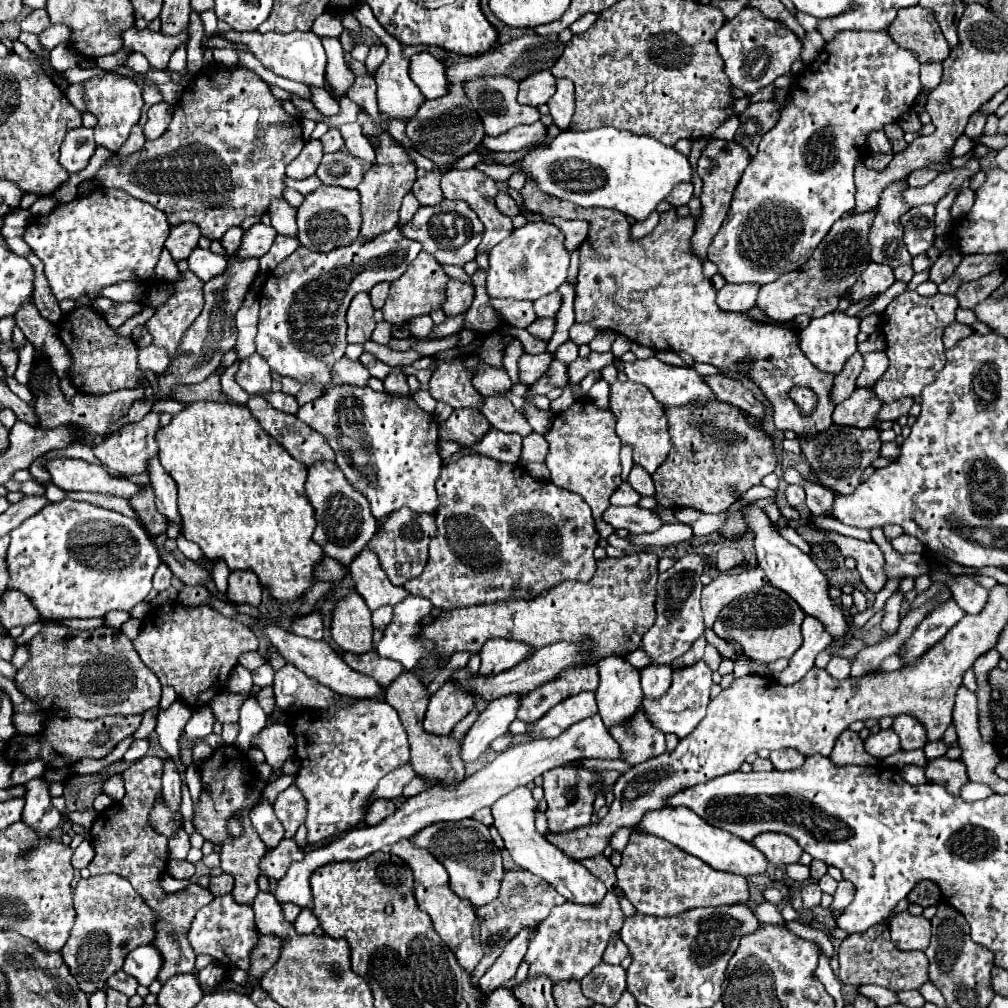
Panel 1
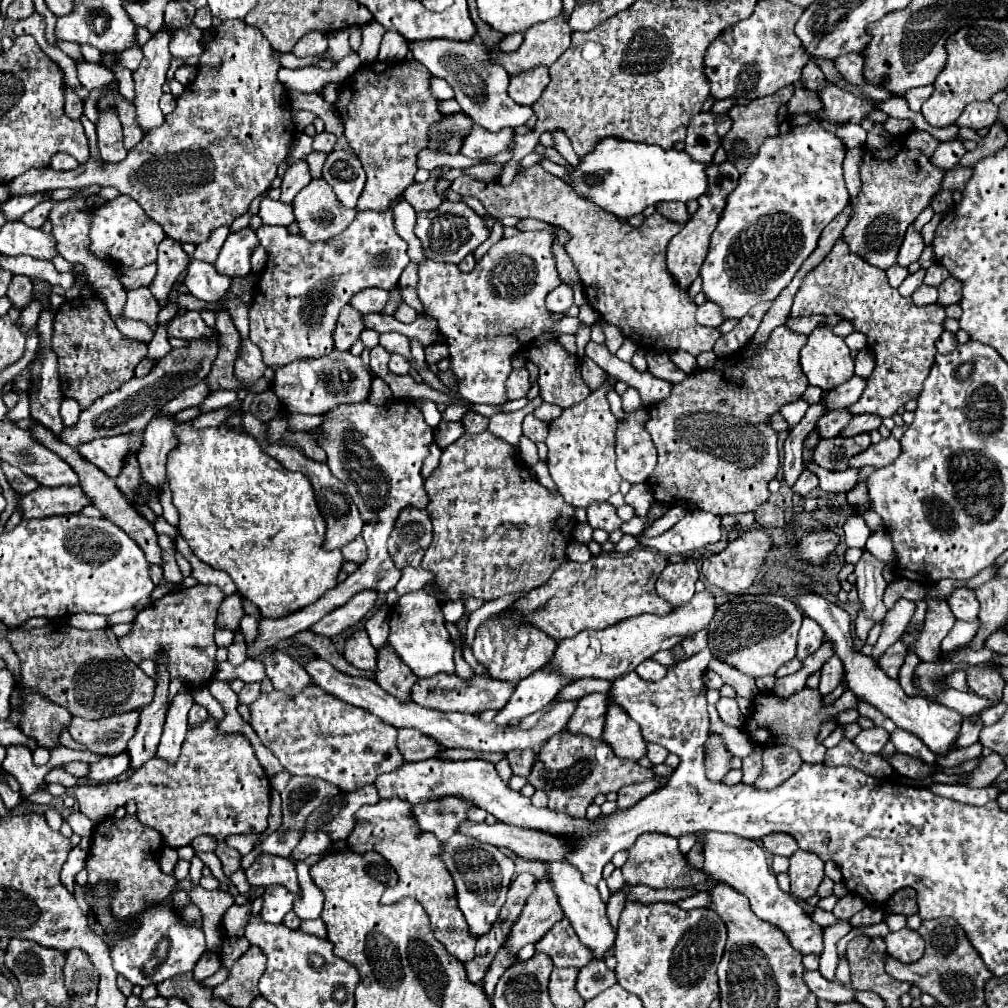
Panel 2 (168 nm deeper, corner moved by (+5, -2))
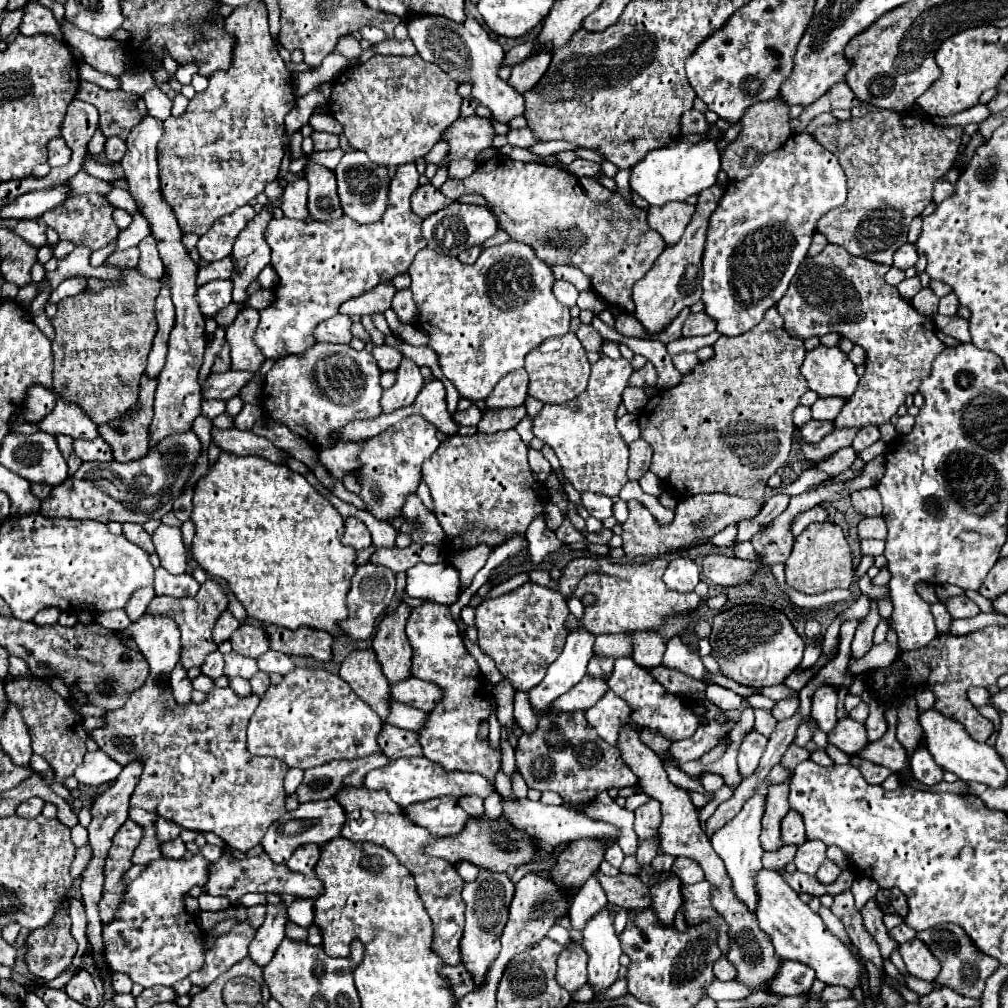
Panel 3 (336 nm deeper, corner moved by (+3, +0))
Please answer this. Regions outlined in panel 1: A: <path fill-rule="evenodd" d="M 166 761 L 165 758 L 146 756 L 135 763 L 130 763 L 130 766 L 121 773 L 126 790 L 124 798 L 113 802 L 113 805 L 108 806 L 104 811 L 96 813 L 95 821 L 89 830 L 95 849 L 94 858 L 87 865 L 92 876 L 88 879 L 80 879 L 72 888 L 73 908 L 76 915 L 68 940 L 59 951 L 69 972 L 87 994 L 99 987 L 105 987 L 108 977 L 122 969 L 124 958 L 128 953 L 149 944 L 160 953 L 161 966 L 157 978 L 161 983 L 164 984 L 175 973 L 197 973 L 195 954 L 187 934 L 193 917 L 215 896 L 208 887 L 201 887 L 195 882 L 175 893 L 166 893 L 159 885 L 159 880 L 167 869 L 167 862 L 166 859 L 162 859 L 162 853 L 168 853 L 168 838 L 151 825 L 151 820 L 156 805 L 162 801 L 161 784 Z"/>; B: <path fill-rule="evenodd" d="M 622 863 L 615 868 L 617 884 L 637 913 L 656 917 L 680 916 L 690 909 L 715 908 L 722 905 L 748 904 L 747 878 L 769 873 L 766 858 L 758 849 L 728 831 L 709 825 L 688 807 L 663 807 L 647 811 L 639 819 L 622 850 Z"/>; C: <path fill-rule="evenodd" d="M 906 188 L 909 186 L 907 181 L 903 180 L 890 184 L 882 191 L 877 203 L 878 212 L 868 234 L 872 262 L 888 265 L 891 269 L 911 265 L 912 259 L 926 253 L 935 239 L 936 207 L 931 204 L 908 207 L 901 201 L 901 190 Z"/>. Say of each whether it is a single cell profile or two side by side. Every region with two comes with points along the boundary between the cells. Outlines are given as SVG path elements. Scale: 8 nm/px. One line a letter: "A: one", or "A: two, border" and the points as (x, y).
A: two, border (92, 876), (106, 873), (119, 874), (131, 884), (154, 915), (154, 933), (151, 943)
B: two, border (634, 830), (661, 837), (718, 870), (738, 872), (746, 878)
C: two, border (910, 208), (900, 216), (899, 225), (902, 231), (903, 243), (913, 257)

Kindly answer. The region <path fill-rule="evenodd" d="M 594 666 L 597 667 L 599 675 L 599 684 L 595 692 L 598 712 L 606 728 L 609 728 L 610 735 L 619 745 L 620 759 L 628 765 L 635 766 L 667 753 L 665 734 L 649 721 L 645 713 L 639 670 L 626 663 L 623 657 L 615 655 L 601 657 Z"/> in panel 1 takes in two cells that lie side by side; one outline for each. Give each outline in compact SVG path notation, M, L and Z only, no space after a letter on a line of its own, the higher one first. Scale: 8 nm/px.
M601 657L594 664L599 675L595 699L606 728L624 723L643 702L639 670L623 657Z
M643 704L623 724L609 728L609 732L619 745L620 759L628 765L635 766L667 753L666 736L649 721Z

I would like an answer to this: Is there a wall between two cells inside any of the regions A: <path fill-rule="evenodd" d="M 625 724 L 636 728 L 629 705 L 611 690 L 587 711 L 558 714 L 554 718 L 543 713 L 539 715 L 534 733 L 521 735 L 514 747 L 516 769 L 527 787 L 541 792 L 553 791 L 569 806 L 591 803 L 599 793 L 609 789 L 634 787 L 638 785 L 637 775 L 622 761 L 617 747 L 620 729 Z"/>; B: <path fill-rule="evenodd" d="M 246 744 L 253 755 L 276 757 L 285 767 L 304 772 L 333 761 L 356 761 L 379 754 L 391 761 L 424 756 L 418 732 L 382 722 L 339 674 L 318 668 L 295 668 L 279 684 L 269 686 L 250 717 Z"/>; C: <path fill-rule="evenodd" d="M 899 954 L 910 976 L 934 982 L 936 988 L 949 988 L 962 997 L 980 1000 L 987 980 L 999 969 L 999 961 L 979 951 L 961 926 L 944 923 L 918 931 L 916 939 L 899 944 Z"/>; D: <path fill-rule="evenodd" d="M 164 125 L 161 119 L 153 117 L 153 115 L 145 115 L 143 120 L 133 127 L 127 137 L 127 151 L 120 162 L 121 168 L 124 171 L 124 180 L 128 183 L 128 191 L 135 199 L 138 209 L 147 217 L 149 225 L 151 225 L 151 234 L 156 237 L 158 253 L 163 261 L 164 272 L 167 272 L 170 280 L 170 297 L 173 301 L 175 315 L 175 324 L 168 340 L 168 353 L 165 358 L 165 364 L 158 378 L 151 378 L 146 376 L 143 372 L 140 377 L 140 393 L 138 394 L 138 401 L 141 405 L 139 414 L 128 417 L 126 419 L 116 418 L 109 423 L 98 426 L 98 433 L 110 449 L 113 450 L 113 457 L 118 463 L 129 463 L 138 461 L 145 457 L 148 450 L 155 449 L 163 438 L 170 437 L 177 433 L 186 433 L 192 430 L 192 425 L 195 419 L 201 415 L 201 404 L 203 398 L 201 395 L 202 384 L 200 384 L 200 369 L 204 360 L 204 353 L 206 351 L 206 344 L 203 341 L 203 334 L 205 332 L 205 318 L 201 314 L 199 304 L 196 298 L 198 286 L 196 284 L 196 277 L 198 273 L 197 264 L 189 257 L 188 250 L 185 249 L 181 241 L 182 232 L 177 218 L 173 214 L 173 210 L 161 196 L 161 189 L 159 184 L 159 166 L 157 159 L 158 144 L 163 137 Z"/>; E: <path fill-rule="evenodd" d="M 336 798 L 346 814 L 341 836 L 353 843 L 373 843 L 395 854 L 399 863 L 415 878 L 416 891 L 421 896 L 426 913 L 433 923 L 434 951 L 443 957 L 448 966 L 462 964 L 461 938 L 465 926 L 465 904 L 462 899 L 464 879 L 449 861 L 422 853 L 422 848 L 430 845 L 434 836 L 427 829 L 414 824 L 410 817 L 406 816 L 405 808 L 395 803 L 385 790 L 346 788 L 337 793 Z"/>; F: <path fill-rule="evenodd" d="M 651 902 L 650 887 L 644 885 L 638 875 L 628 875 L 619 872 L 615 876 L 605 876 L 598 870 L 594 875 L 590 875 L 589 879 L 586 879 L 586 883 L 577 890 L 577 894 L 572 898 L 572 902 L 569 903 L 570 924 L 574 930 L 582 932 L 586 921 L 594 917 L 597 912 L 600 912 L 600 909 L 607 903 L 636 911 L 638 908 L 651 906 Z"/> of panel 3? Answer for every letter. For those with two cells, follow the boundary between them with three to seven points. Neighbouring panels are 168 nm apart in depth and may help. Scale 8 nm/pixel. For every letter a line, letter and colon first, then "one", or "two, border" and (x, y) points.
A: two, border (584, 711), (586, 722), (596, 733), (610, 744), (616, 746)
B: two, border (385, 722), (377, 737), (377, 744), (382, 753)
C: two, border (916, 938), (928, 948), (940, 964), (934, 981)
D: two, border (158, 378), (153, 395), (153, 413), (148, 426), (148, 449)
E: one
F: two, border (595, 873), (602, 888), (607, 902)

